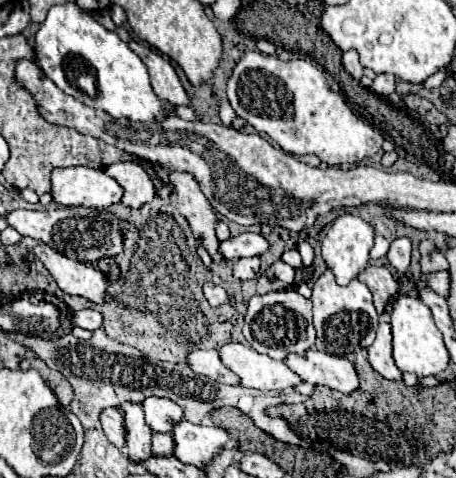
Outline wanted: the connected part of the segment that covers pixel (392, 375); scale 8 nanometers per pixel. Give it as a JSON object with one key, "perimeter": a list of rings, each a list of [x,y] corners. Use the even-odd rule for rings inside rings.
{"perimeter":[[[389,323],[379,325],[377,339],[369,347],[369,363],[385,379],[399,381],[403,377],[403,373],[397,369],[397,365],[393,361],[393,355],[391,355],[391,329],[389,329]]]}

